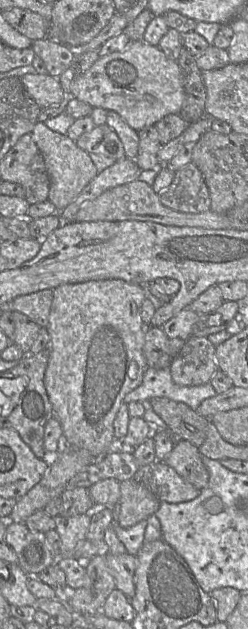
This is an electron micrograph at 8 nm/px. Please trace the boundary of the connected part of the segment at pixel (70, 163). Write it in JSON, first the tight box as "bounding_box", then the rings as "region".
{"bounding_box":[31,122,98,212],"region":[[[37,122],[31,132],[33,141],[41,152],[50,180],[48,200],[58,212],[73,202],[84,187],[98,174],[90,155],[81,149],[68,135],[60,134],[48,128],[43,122]]]}

